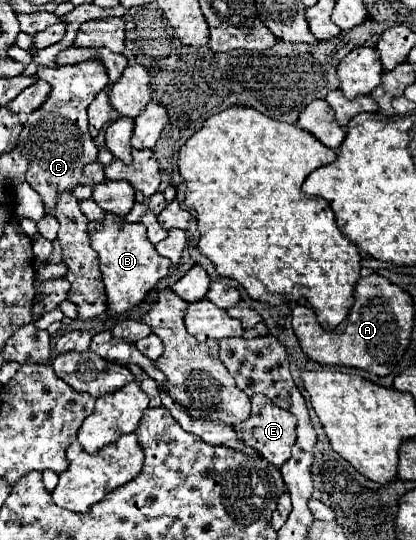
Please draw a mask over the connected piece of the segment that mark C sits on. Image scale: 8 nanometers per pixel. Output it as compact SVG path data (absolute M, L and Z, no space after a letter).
M88 59L78 65L60 65L60 67L38 67L36 75L50 83L50 93L42 107L32 111L28 115L28 121L24 123L16 147L26 155L28 159L28 171L26 171L26 183L42 197L44 201L44 217L36 223L38 231L44 239L54 241L58 235L58 219L54 215L56 201L60 193L74 191L78 185L78 179L82 177L82 169L96 161L98 149L90 137L88 131L88 117L86 109L110 81L104 71L104 65Z

